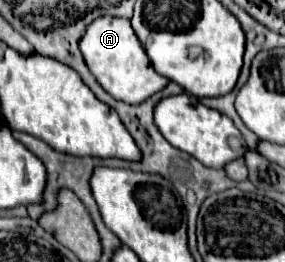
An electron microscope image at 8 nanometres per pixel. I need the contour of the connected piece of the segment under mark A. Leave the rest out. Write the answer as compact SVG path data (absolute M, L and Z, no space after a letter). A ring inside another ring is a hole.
M114 16L96 18L80 38L80 52L90 72L96 74L98 84L120 102L140 104L144 98L160 92L168 84L168 80L152 68L130 22L124 18Z

